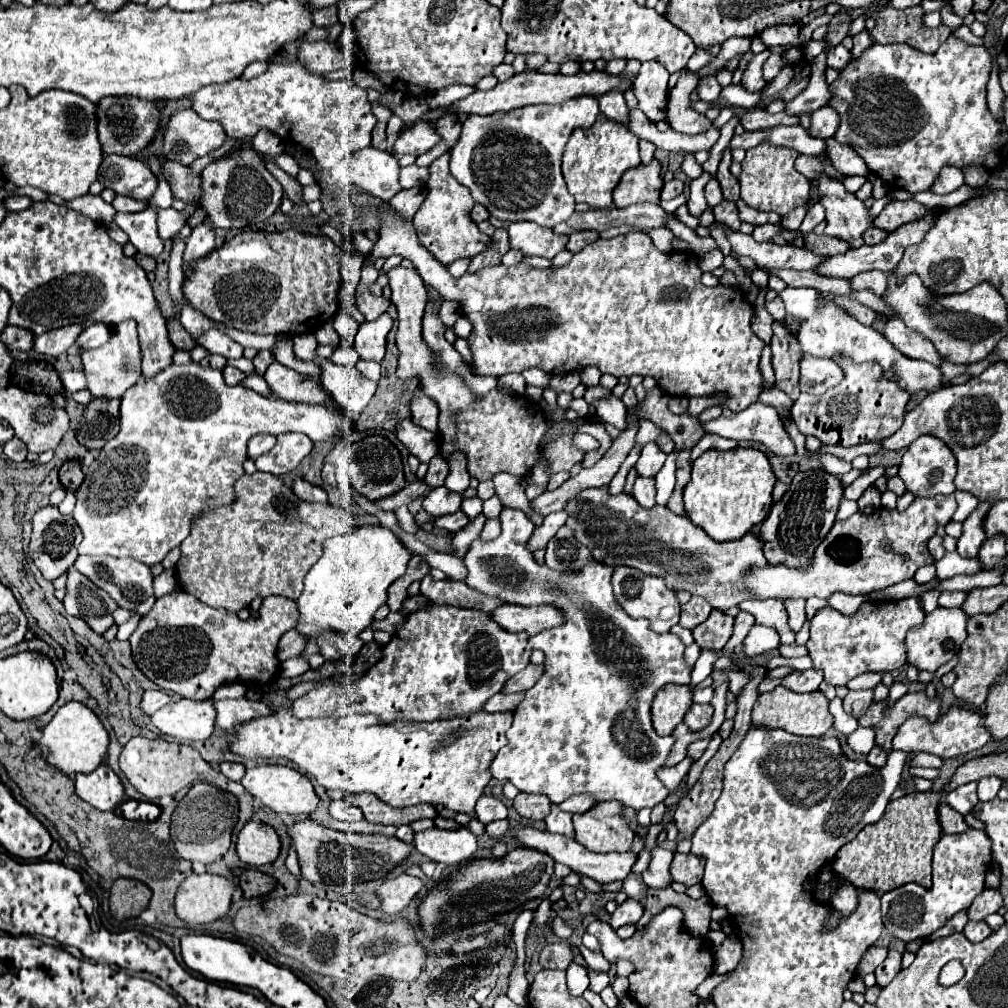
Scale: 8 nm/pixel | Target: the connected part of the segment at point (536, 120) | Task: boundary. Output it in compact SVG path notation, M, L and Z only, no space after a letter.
M576 97L560 105L526 105L508 113L494 115L470 115L464 125L460 139L450 151L450 173L452 177L470 189L476 203L482 203L490 215L502 221L534 221L542 227L554 227L566 221L574 213L574 197L568 193L566 181L560 173L562 153L566 141L576 127L590 127L598 117L598 99Z

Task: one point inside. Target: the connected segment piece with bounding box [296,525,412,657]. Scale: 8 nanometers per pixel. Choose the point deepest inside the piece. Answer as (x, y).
(342, 591)

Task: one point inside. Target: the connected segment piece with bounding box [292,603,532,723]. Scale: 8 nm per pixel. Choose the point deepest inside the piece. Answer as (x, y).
(445, 661)

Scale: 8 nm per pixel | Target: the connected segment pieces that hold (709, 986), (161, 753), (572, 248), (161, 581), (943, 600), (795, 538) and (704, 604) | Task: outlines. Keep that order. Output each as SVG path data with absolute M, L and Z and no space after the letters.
M713 973L712 975L710 975L710 977L708 977L708 979L706 979L703 983L701 983L698 987L698 989L696 989L696 994L702 999L705 1000L707 999L713 989L720 984L721 982L723 982L724 980L727 979L727 977L729 976L729 974L727 975L717 975L715 973Z
M134 737L132 741L128 741L122 749L120 755L120 769L124 771L124 775L130 779L130 783L148 799L160 799L164 795L176 795L180 789L184 789L186 785L192 785L196 781L206 781L212 783L220 789L226 789L230 793L234 793L236 797L244 797L244 789L240 783L234 783L230 779L226 779L220 771L214 771L210 767L210 763L206 763L200 753L188 745L178 745L178 743L170 743L164 739L146 739L146 737Z
M594 231L574 233L574 235L570 235L570 241L568 241L566 249L568 249L570 253L578 253L578 251L582 251L586 245L590 245L590 243L594 243L594 241L598 241L598 239L600 239L600 235L594 233Z
M168 569L168 571L164 571L160 577L154 579L154 595L156 595L156 597L166 595L166 593L174 591L176 587L178 587L178 581L176 581L174 569Z
M944 591L944 593L940 593L938 605L942 605L942 607L960 607L962 601L966 601L966 591Z
M824 469L796 473L784 497L772 505L772 511L760 525L766 559L772 563L786 563L790 567L806 567L814 549L834 525L842 493L842 481Z
M690 597L690 601L682 605L680 625L686 627L686 629L694 629L702 621L706 621L706 617L710 615L710 611L712 611L712 607L710 607L710 603L706 599L702 599L702 597Z

